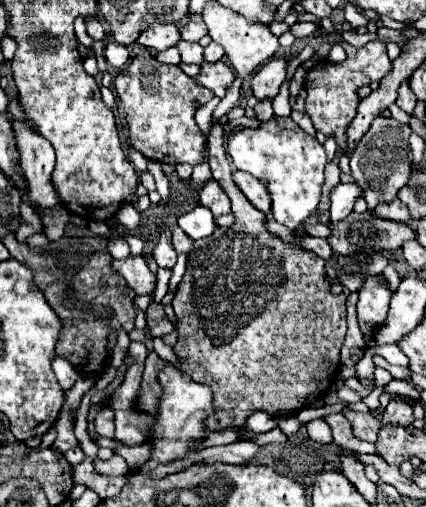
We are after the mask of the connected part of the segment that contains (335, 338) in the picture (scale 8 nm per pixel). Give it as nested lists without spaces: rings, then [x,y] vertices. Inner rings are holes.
[[[212,124],[208,136],[210,168],[212,178],[232,202],[236,222],[230,228],[216,228],[208,238],[196,240],[192,254],[188,254],[186,274],[172,300],[172,308],[180,322],[176,328],[176,352],[182,362],[178,366],[188,372],[194,382],[212,386],[214,392],[214,414],[208,418],[210,430],[246,426],[246,420],[258,410],[274,418],[292,416],[314,400],[324,398],[332,378],[338,374],[340,348],[346,336],[346,294],[332,292],[322,258],[268,232],[268,216],[256,210],[232,182],[232,166],[226,158],[222,130],[222,124]]]

